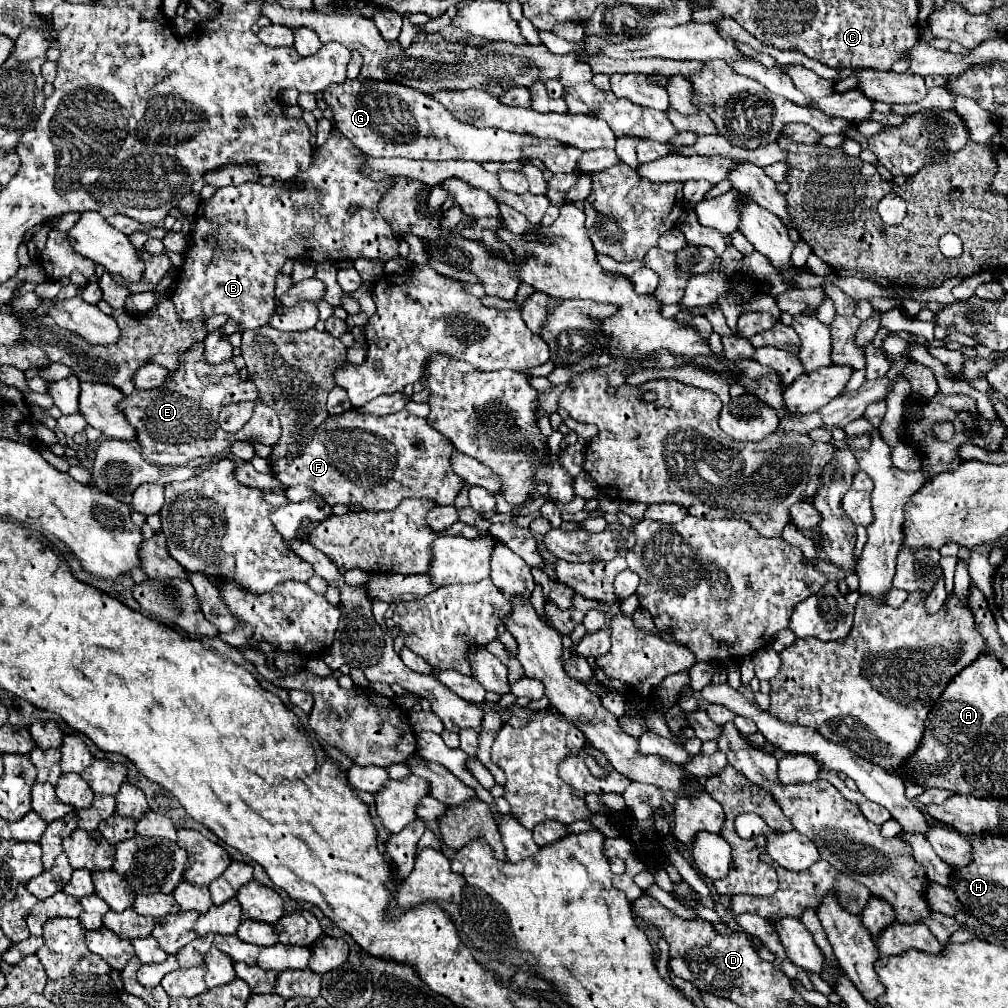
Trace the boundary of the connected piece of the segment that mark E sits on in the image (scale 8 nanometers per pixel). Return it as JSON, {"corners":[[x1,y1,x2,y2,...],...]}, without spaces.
{"corners":[[197,342,195,346,191,346,189,350,185,350,179,356,179,368,169,372,167,382,163,382,163,386,159,386,155,390,135,390,133,394,125,396,119,402,119,410,125,414,127,422,135,428,135,440,141,446,141,452,147,458,147,462,161,464,161,466,169,466,169,464,183,466,195,458,221,454,233,444,235,436,225,432,217,422,221,406,225,406,229,402,255,402,255,400,257,400,257,390,255,390,253,382,241,380,237,368,233,364,219,364,219,366,205,364,203,342]]}

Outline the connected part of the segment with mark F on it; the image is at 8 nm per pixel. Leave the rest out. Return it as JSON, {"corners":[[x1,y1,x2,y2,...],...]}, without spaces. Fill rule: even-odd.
{"corners":[[347,410,337,416,329,416,313,436,313,440,303,448,297,458,283,458,273,464,273,474,283,484,305,484,307,488,323,494,329,504,359,504,365,510,391,510,399,506,405,498,431,498,437,504,453,504,455,496,463,488,463,480,451,470,449,456,453,452,451,442,435,432,425,418,417,418,407,410,389,416,365,416,357,410]]}

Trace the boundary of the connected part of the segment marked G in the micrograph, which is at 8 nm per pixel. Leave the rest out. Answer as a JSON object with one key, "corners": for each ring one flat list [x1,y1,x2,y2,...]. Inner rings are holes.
{"corners":[[345,80,331,84,321,92,321,98,333,112,333,122,339,130,367,156,403,156,411,160,475,160,483,162,511,162,521,158,537,158,549,170,565,170,579,174,577,162,581,150,555,140,541,140,533,136,519,136,495,128,475,128,459,122,447,108,431,96,397,82,381,80]]}

